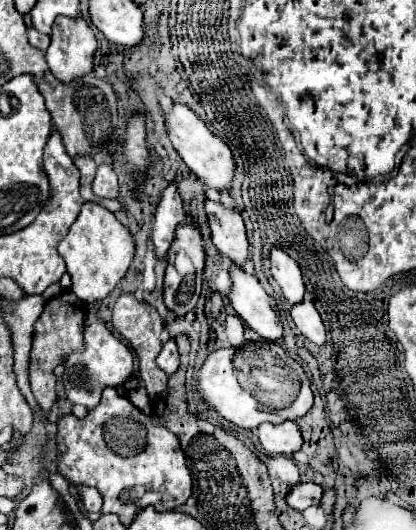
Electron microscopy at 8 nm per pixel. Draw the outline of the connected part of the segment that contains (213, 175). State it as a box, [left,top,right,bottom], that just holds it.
[166,103,236,189]

